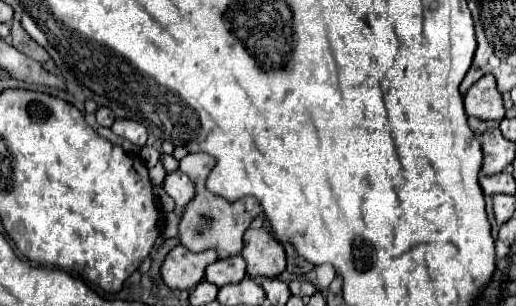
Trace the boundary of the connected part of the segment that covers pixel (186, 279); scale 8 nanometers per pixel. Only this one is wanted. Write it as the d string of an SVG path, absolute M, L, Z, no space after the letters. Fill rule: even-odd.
M178 245L168 253L162 265L162 279L170 289L194 289L204 279L206 267L216 259L214 249L190 253L184 245Z

